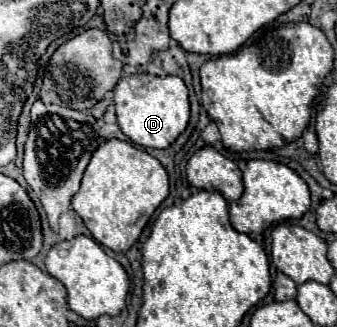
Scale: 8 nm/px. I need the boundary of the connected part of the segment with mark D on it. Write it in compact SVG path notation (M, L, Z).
M136 73L122 77L114 87L116 117L122 133L136 145L166 149L186 129L190 119L188 89L180 77L156 77L150 73Z

